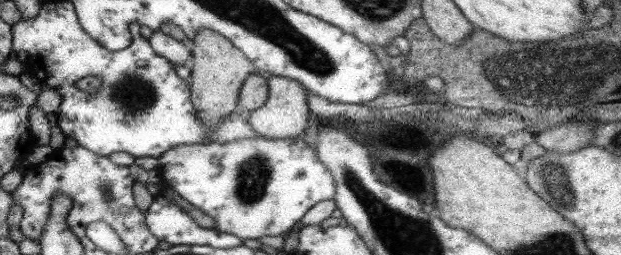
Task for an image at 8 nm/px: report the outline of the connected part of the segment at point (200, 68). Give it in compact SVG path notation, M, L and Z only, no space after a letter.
M206 29L196 31L190 44L190 101L194 106L196 117L212 131L215 125L236 107L242 82L248 75L256 74L258 71L252 67L242 51L236 49L222 35L216 35L214 31Z

